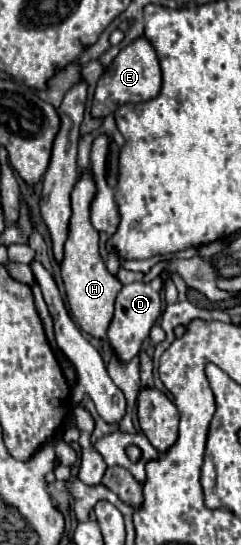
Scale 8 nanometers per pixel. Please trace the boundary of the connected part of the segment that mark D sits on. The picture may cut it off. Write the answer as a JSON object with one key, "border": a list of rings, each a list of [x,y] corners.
{"border":[[[157,276],[151,282],[133,282],[129,286],[123,286],[123,290],[119,292],[117,302],[115,302],[115,316],[109,326],[107,338],[123,362],[129,362],[133,356],[137,356],[143,340],[149,336],[149,330],[155,326],[157,318],[161,316],[161,288],[163,288],[163,284],[165,284],[163,278]]]}

